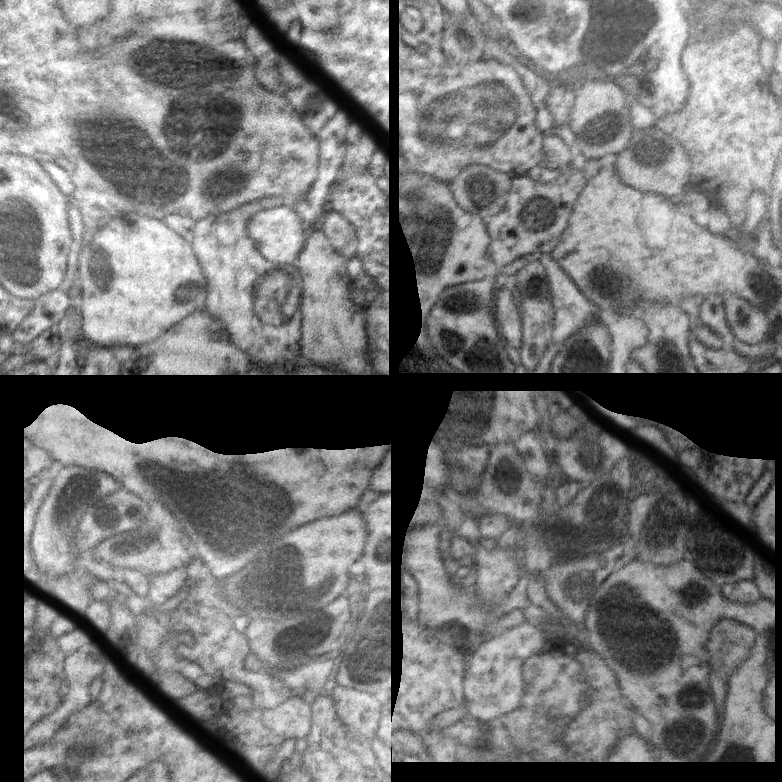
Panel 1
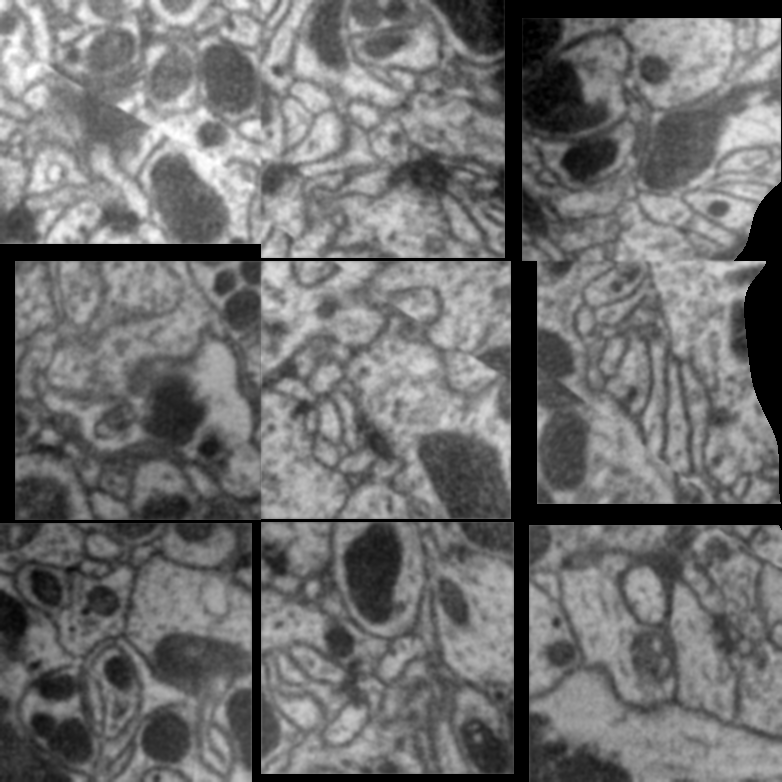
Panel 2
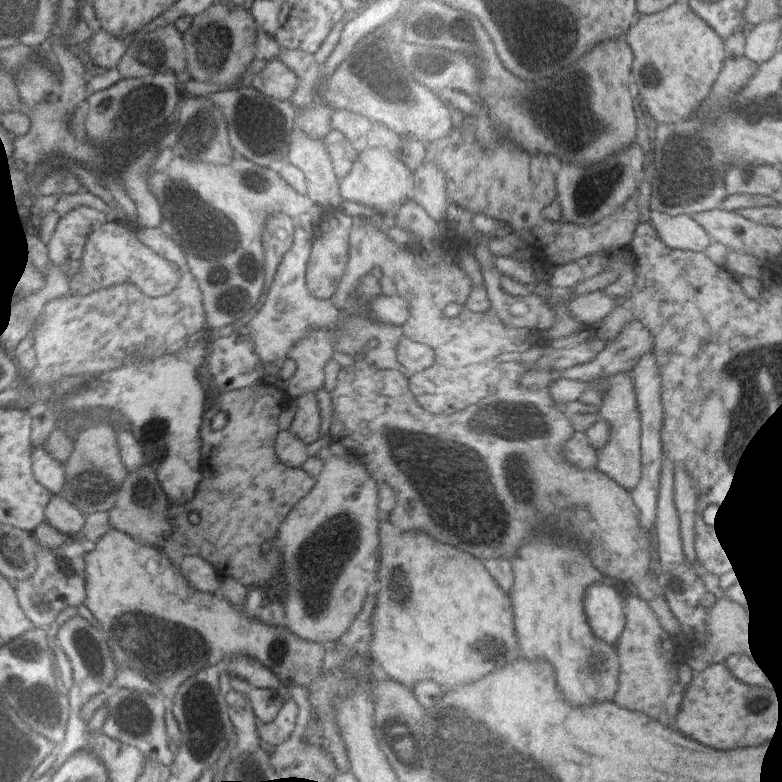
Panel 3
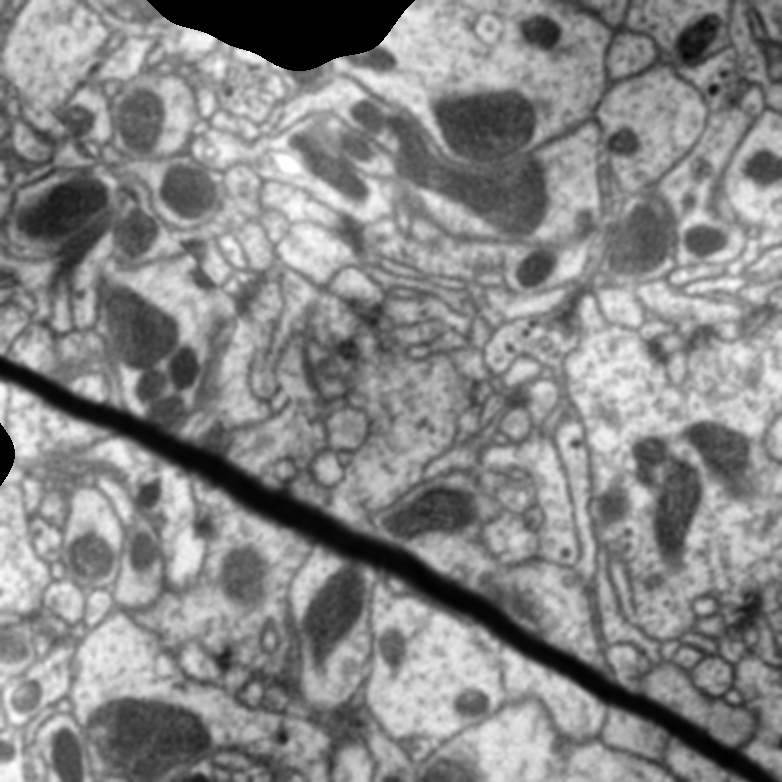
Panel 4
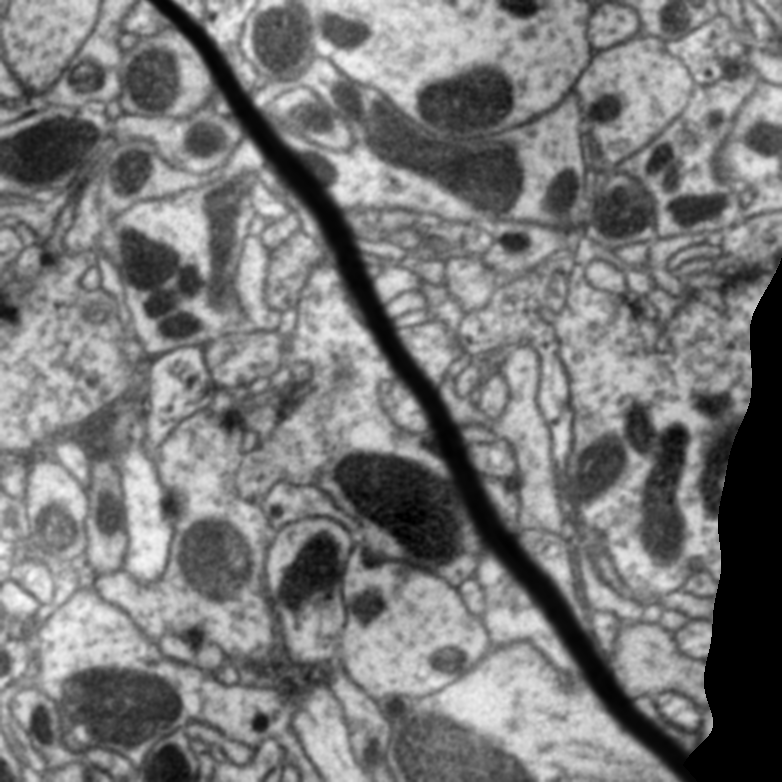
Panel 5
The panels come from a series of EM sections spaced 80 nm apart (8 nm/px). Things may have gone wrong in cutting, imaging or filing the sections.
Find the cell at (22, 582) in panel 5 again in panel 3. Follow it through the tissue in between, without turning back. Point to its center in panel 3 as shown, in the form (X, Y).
(61, 515)

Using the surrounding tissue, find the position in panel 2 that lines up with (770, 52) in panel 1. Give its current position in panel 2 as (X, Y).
(315, 426)

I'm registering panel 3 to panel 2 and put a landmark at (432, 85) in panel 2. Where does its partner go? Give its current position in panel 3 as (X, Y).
(482, 105)

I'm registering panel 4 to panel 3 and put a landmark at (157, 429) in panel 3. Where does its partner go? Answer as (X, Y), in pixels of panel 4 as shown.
(149, 492)

